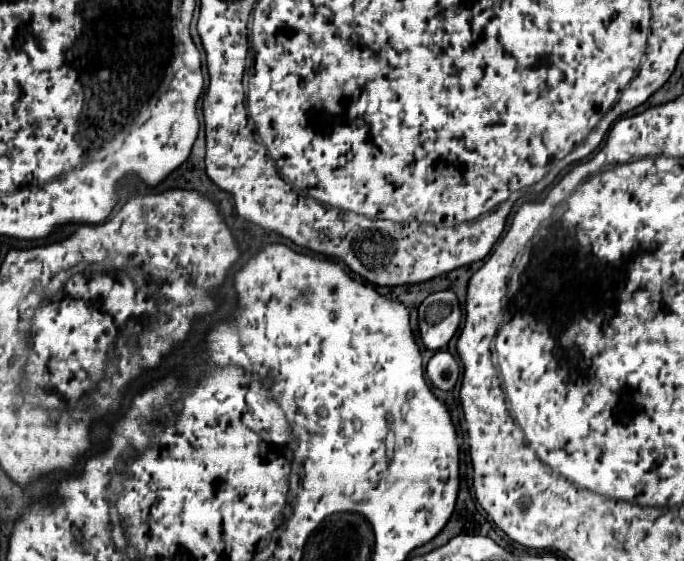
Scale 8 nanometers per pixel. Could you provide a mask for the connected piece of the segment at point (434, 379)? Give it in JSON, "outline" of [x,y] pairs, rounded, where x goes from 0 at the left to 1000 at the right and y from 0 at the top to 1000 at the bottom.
{"outline":[[[639,626],[624,647],[624,672],[633,690],[659,697],[671,672],[671,651],[654,626]]]}

